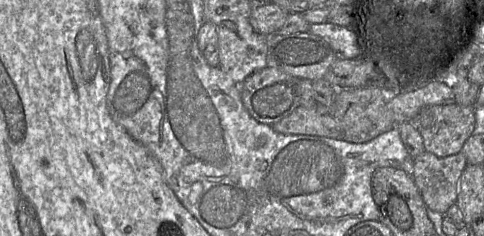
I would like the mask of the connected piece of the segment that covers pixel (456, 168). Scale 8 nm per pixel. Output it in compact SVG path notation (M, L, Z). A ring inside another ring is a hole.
M424 151L413 157L412 178L429 210L445 214L456 203L459 179L467 164L461 151L447 157Z

